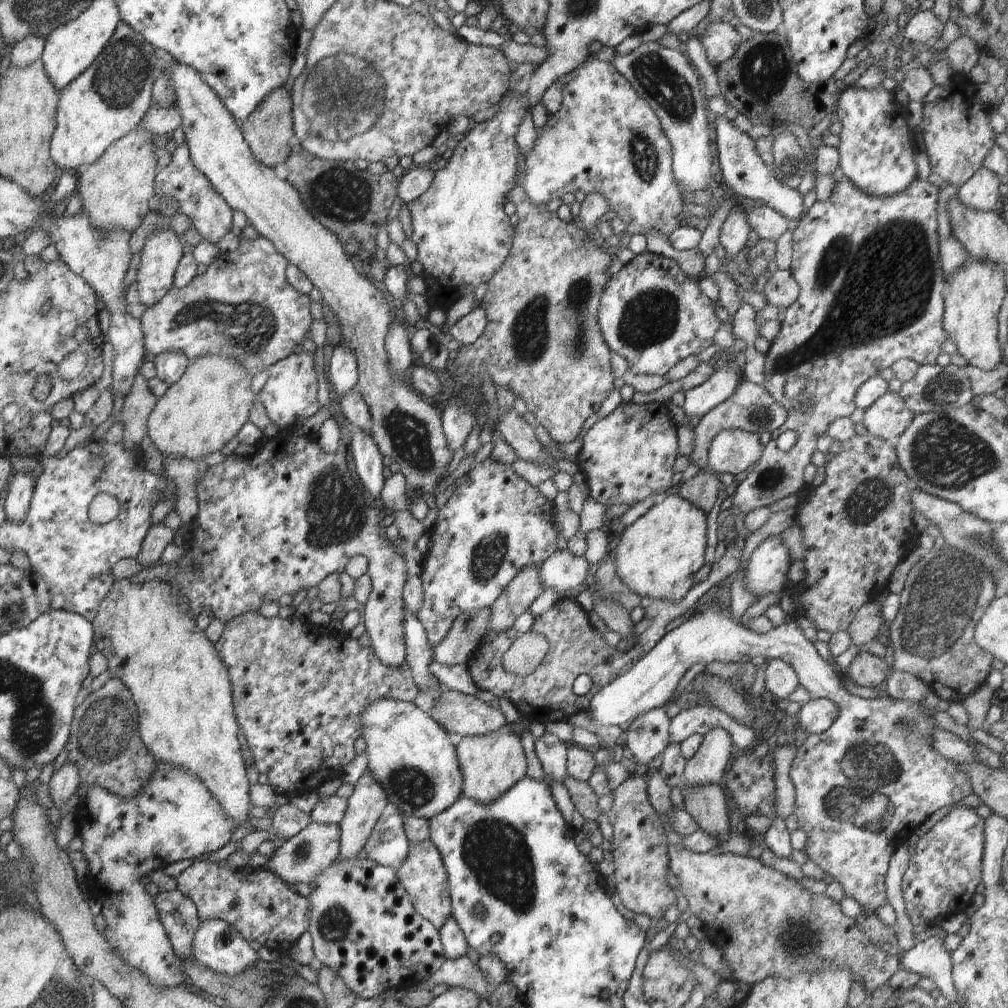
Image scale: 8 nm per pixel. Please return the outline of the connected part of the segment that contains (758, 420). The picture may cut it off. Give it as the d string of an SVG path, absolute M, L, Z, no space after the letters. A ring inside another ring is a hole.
M740 377L739 384L734 394L719 406L716 406L702 417L698 426L692 430L694 434L694 450L688 456L690 463L698 465L700 470L709 470L708 456L709 447L714 436L720 430L740 428L745 432L755 433L760 436L762 433L776 432L786 423L788 412L784 409L764 388L747 379Z

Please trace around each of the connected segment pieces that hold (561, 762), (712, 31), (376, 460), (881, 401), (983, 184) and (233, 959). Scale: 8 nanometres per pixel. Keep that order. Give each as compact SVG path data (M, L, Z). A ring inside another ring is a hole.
M544 732L540 738L535 739L534 752L550 781L564 783L566 780L567 748L567 744L550 732Z
M710 22L702 30L700 40L706 49L708 62L714 68L734 56L736 48L740 46L740 42L743 42L733 23L722 22Z
M357 427L352 431L350 450L364 493L369 499L380 499L380 492L385 482L383 455L376 448L371 436Z
M888 390L864 410L862 424L869 435L894 442L910 426L914 416L899 394Z
M981 167L960 189L958 200L978 212L990 212L999 199L1000 178L988 168Z
M202 920L194 934L192 950L202 967L228 976L255 967L256 960L259 960L249 942L222 920Z

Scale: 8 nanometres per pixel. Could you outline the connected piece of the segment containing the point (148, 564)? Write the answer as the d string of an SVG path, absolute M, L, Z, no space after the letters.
M162 521L152 525L144 538L142 552L136 561L145 569L152 568L153 565L157 566L162 552L172 542L174 534L175 531L170 530L166 524L162 524Z

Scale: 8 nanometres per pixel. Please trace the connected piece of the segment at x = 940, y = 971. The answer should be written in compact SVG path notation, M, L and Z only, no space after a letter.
M934 936L918 942L911 949L902 952L901 967L921 978L936 982L936 988L951 1002L960 1001L952 977L952 958L943 946L943 939Z

